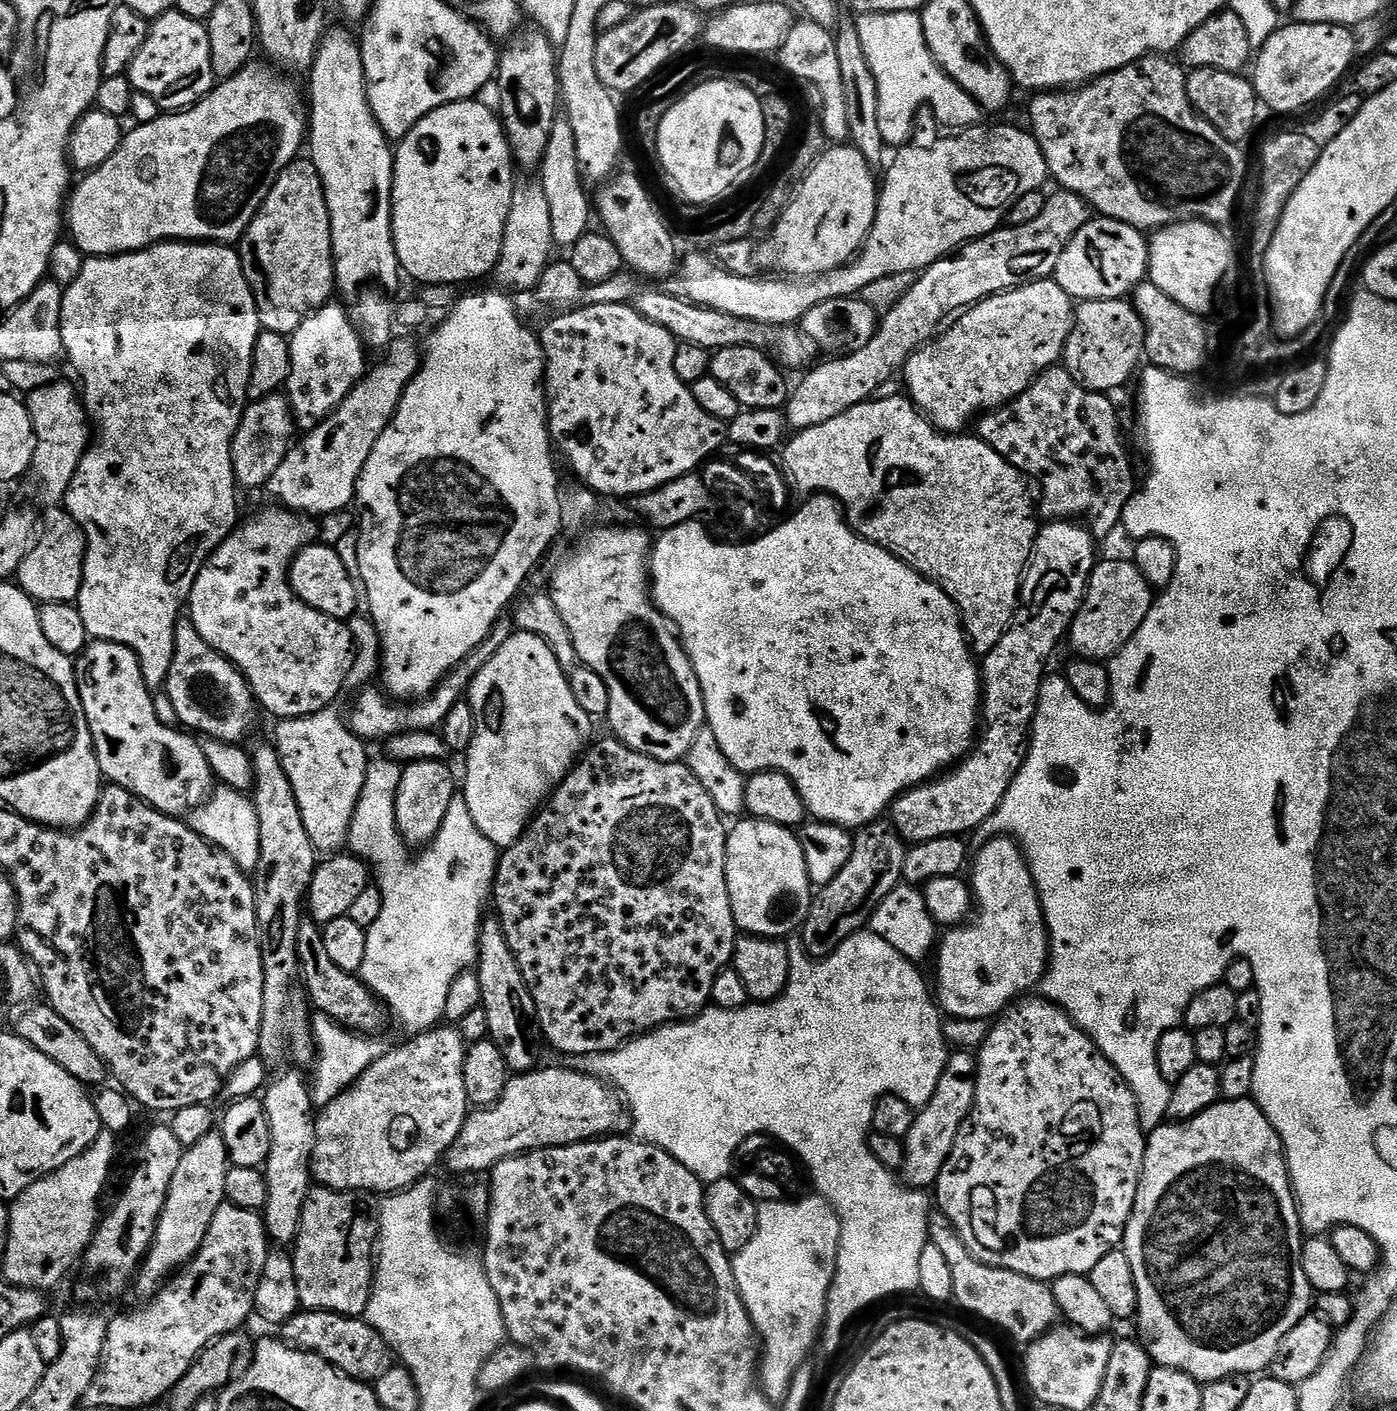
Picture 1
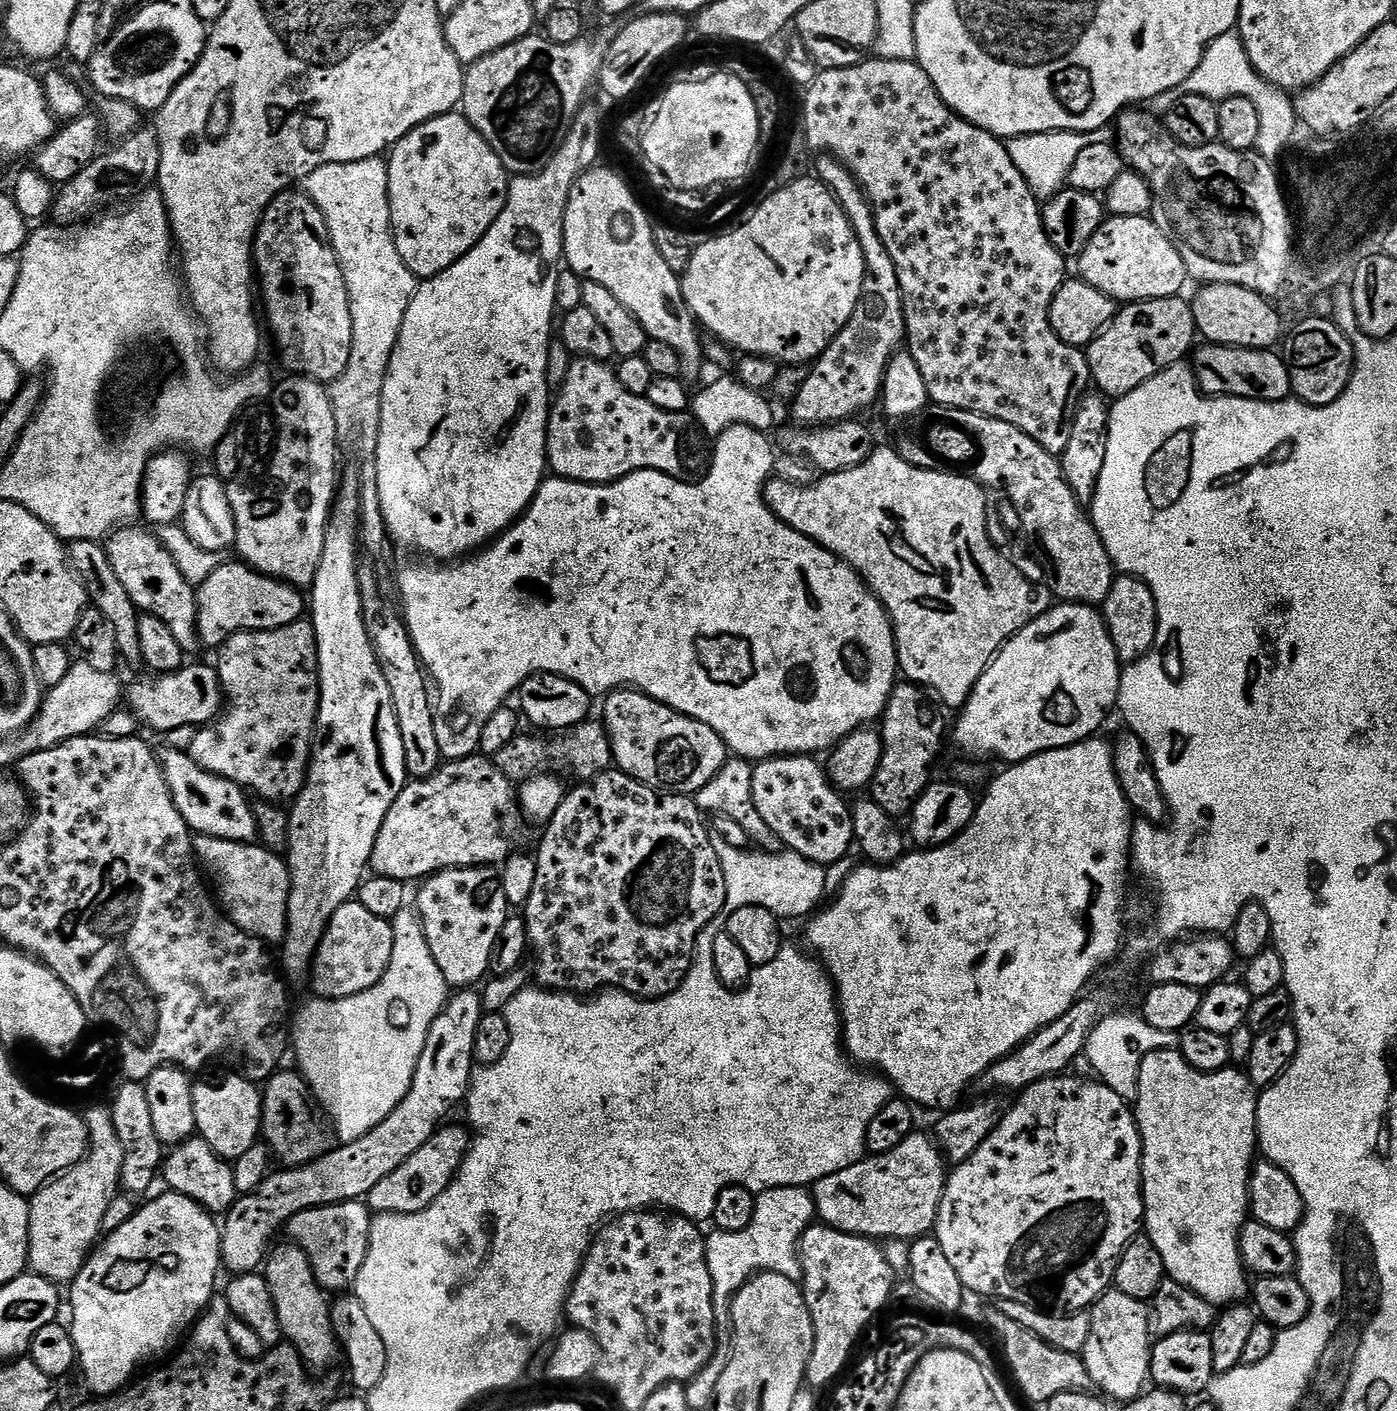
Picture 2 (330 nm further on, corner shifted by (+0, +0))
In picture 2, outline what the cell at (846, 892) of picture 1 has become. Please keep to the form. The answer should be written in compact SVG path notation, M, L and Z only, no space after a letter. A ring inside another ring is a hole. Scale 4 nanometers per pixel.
M911 682L897 683L892 689L890 698L884 707L884 715L878 721L878 731L884 749L882 750L882 762L878 762L878 770L874 774L870 785L870 799L875 802L886 814L893 818L907 817L913 806L918 802L918 798L933 783L932 767L936 764L936 759L940 756L940 747L946 740L946 728L944 732L945 709L938 703L937 697L933 696L927 688L920 687L919 684Z

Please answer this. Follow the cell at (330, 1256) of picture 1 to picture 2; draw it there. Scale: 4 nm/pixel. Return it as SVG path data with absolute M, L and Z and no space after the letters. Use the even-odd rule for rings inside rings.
M358 1199L302 1210L288 1219L286 1232L292 1235L289 1236L291 1243L297 1244L306 1258L310 1258L310 1266L325 1293L344 1294L355 1285L368 1249L372 1218L367 1203Z

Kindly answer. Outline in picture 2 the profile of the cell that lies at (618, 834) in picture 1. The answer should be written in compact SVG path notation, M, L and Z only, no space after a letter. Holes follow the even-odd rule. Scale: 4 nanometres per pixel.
M609 770L607 772L600 772L597 776L592 777L587 782L580 782L575 785L577 788L567 793L562 803L558 806L558 810L548 820L546 827L543 829L544 837L540 840L540 849L534 852L534 859L536 861L536 873L534 874L534 890L530 890L530 898L524 903L522 915L524 918L524 925L526 926L526 934L528 935L528 946L530 949L530 960L536 963L536 972L534 968L534 980L539 987L553 992L571 992L573 994L595 994L601 990L619 990L627 992L630 996L639 996L642 1000L660 1000L664 996L668 996L674 990L678 990L678 986L686 978L688 971L692 969L692 955L696 949L696 939L698 934L702 934L702 928L720 910L726 902L726 883L722 876L722 868L718 862L718 856L714 854L714 849L711 845L711 838L709 836L710 828L704 825L705 817L702 815L700 808L696 805L695 799L688 794L661 794L655 788L648 788L642 782L638 782L634 777L627 776L626 773L619 770Z

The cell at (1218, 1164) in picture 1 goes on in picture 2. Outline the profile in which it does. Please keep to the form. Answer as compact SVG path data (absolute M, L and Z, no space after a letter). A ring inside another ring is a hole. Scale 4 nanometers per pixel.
M1165 1050L1149 1052L1145 1060L1140 1061L1140 1077L1136 1087L1134 1115L1136 1124L1140 1127L1140 1139L1144 1141L1144 1163L1142 1165L1142 1183L1144 1185L1144 1223L1147 1239L1162 1254L1165 1273L1171 1279L1188 1288L1213 1306L1239 1305L1249 1295L1250 1276L1240 1257L1240 1232L1250 1216L1248 1207L1248 1183L1252 1177L1252 1166L1258 1156L1258 1141L1256 1138L1256 1101L1258 1089L1248 1080L1247 1071L1236 1066L1223 1068L1220 1072L1199 1072L1180 1056L1179 1051Z

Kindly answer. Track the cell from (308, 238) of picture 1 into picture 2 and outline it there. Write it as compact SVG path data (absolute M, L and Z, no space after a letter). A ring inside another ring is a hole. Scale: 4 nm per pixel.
M289 190L282 192L273 198L270 206L264 212L264 217L260 220L260 228L256 232L256 242L254 245L254 272L258 277L258 292L264 295L264 312L268 315L268 328L272 331L272 336L276 339L276 348L280 351L280 360L289 369L289 373L298 376L308 376L312 380L319 380L321 384L331 385L346 370L346 366L350 362L350 346L354 338L354 330L352 329L352 319L350 318L350 298L346 290L346 278L342 278L342 270L338 258L334 254L334 246L332 239L328 233L326 226L326 218L322 218L322 210L318 210L318 206L313 200L300 190Z

